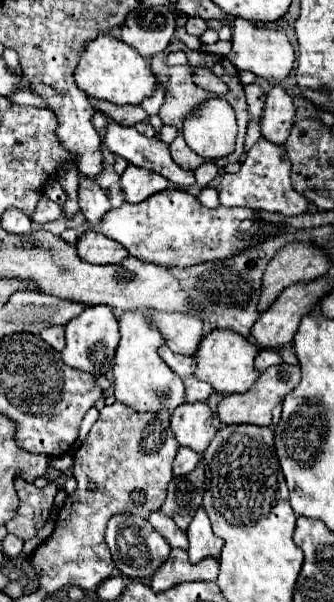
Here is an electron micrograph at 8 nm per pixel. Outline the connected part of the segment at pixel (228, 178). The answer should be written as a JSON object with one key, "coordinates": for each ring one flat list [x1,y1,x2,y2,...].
{"coordinates":[[264,138,252,146,244,164,234,174,224,174,220,180,220,204,222,206,246,206,252,210,280,212,284,216,298,216,308,210,306,198,296,194,290,186,290,162,286,150]]}

